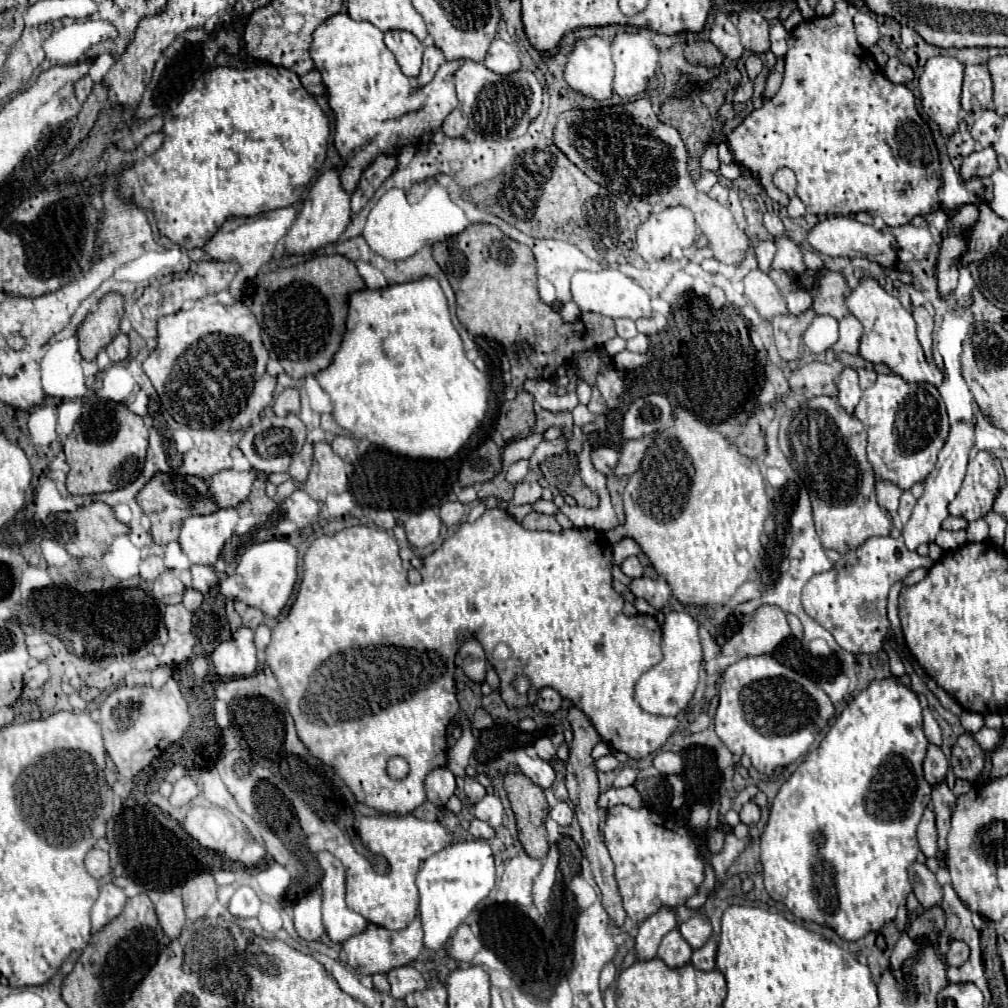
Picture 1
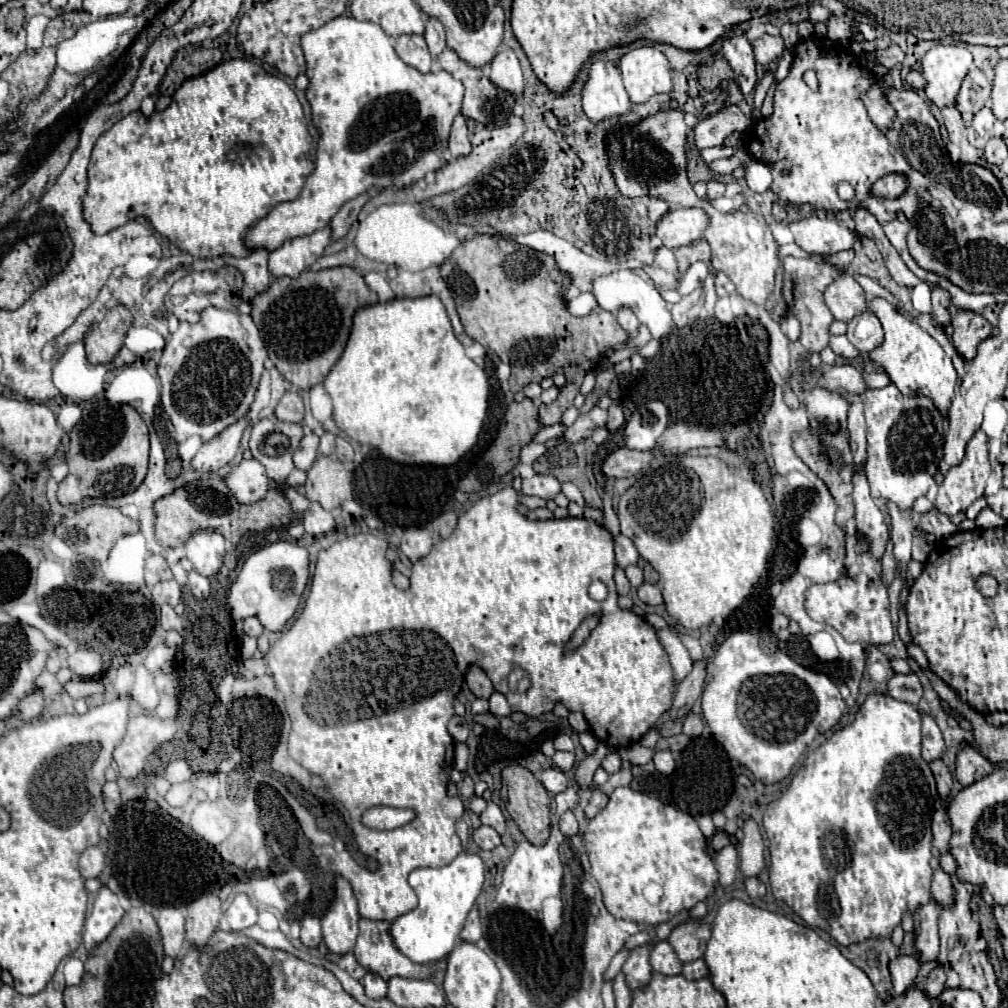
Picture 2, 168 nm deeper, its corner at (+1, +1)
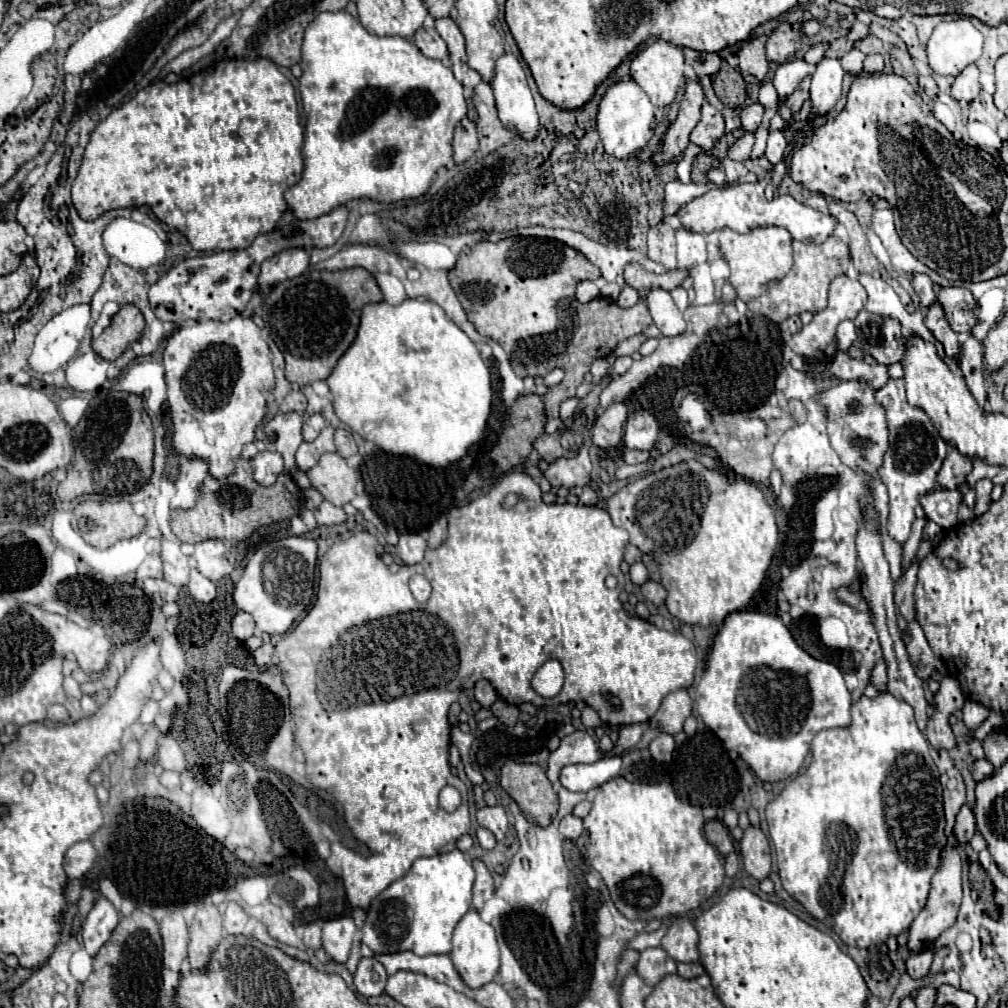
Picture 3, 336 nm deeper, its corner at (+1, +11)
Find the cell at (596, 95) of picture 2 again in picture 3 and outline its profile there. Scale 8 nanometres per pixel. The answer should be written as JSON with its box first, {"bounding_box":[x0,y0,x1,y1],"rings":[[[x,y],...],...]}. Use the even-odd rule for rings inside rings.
{"bounding_box":[596,78,654,158],"rings":[[[622,78],[614,86],[606,88],[596,114],[598,132],[602,144],[610,156],[628,158],[646,146],[654,128],[654,106],[650,98],[642,92],[642,88],[632,78]]]}

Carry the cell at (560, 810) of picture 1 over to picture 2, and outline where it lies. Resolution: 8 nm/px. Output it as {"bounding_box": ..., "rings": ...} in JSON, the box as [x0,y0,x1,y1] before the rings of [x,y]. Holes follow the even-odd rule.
{"bounding_box":[560,812,578,836],"rings":[[[566,812],[566,814],[560,818],[560,832],[562,832],[564,836],[574,836],[574,834],[578,834],[578,822],[576,822],[576,818],[574,818],[572,812]]]}

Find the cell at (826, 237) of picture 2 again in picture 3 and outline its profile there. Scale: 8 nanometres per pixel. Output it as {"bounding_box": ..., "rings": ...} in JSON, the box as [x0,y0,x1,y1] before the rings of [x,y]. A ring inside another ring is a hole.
{"bounding_box":[678,184,836,242],"rings":[[[736,184],[736,186],[722,186],[722,188],[712,188],[706,194],[694,198],[692,202],[680,206],[678,214],[680,224],[688,232],[714,232],[722,230],[724,226],[736,230],[736,232],[748,232],[756,226],[782,226],[786,228],[794,240],[800,242],[824,242],[828,236],[832,236],[836,228],[836,218],[830,214],[822,214],[798,200],[794,200],[790,194],[784,196],[774,196],[770,202],[764,200],[762,186],[756,184]]]}

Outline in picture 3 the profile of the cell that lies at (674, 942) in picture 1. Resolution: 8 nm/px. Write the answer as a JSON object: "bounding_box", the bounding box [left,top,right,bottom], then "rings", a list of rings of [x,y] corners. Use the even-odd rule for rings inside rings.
{"bounding_box":[636,946,676,986],"rings":[[[662,946],[656,948],[646,948],[640,954],[640,960],[636,964],[638,974],[650,984],[654,986],[656,982],[660,982],[664,976],[674,974],[676,972],[676,962],[668,956],[668,952]]]}

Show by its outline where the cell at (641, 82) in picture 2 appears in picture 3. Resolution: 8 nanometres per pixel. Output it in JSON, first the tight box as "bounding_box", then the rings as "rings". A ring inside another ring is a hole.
{"bounding_box":[630,40,684,106],"rings":[[[652,40],[648,44],[644,44],[636,56],[632,58],[630,62],[630,76],[632,80],[646,92],[646,96],[650,98],[650,102],[654,106],[668,106],[678,88],[682,88],[684,84],[684,56],[682,56],[682,50],[674,44],[668,44],[664,40]]]}

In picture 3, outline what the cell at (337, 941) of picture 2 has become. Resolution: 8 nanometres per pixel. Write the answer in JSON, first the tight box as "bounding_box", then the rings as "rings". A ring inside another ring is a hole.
{"bounding_box":[322,916,356,962],"rings":[[[338,916],[334,920],[326,920],[322,926],[322,948],[334,962],[346,962],[354,936],[356,926],[352,916]]]}

